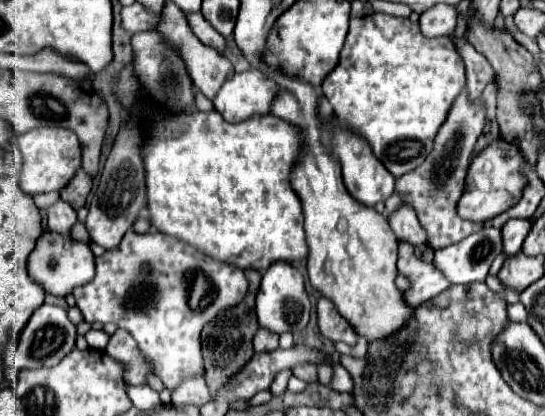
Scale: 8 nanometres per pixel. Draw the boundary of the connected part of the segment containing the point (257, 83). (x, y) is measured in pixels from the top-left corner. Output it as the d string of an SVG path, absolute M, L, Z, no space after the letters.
M248 70L226 80L212 102L224 120L240 122L252 114L268 114L272 98L274 84L262 80L258 72Z

